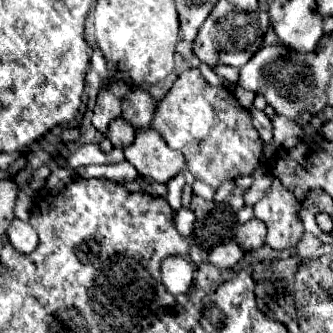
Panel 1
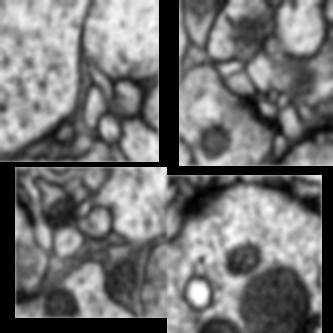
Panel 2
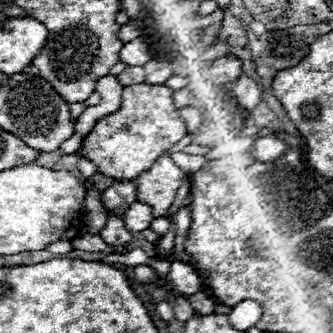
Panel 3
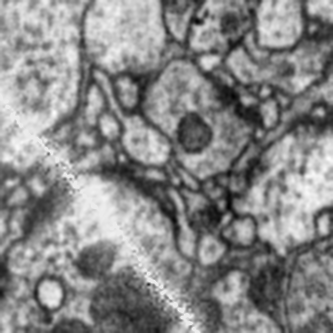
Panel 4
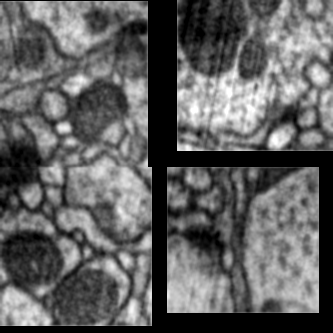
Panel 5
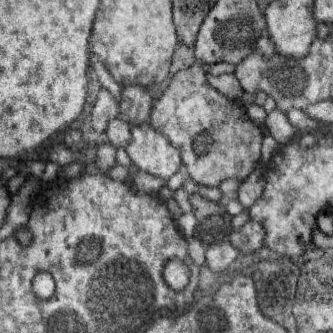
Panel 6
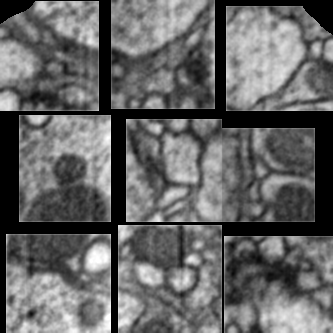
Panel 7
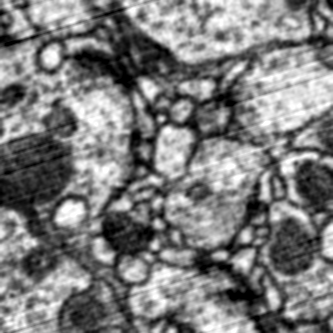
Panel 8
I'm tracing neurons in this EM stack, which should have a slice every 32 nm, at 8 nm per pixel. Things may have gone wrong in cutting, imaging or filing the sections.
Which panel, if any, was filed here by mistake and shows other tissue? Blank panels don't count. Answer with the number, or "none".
none

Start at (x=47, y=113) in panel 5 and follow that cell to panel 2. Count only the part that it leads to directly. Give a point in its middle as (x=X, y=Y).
(x=98, y=224)

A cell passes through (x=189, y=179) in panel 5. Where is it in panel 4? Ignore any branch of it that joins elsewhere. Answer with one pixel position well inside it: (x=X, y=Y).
(x=110, y=128)

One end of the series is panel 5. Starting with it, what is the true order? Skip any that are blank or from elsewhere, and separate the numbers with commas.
5, 3, 7, 1, 8, 6, 2, 4

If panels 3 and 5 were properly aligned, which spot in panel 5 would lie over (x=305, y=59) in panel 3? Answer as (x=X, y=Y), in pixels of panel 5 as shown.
(x=45, y=27)

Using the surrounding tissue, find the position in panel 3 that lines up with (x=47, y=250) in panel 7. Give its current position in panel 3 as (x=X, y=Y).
(x=304, y=185)

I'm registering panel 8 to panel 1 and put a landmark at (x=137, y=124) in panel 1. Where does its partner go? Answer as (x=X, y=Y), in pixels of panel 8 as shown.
(x=196, y=124)

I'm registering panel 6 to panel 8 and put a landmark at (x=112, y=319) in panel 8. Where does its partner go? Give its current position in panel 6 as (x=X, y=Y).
(x=290, y=271)

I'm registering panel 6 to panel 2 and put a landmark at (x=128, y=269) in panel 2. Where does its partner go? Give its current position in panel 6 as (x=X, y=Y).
(x=280, y=285)

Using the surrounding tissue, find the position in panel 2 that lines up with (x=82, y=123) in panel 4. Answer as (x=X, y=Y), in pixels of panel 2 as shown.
(x=82, y=125)

